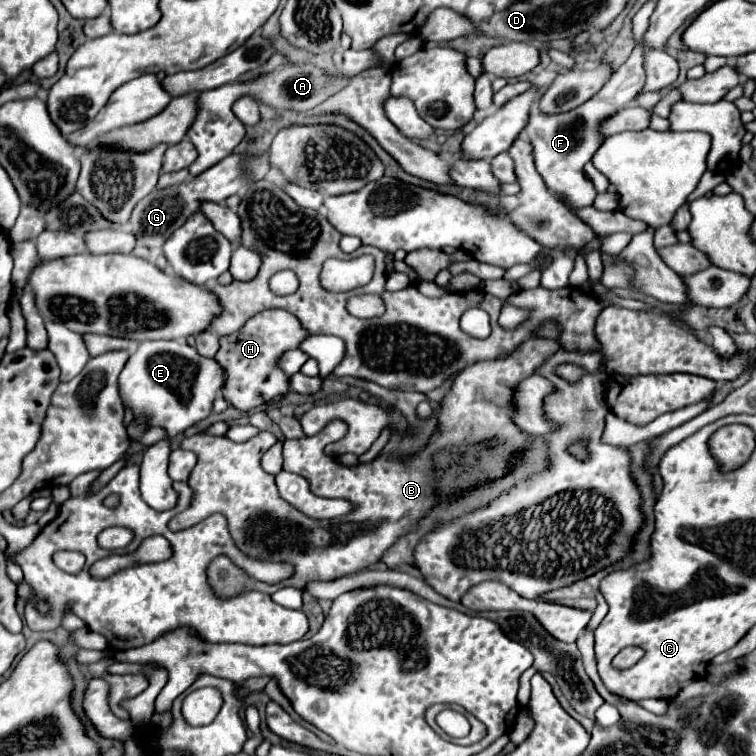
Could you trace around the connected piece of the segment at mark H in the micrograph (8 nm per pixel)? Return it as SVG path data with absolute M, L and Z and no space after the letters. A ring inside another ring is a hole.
M271 309L257 313L237 333L221 337L221 349L217 351L215 359L227 371L223 397L233 407L241 411L249 411L277 395L285 395L289 391L289 377L281 369L277 369L277 359L283 351L295 349L299 341L303 341L307 335L309 333L301 329L297 317L281 309Z

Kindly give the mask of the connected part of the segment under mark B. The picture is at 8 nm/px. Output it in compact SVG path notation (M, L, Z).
M527 339L507 357L479 361L477 365L463 369L441 403L443 407L439 409L439 429L435 437L407 467L393 461L389 455L371 463L359 463L351 469L337 465L333 457L323 453L323 447L332 443L333 438L342 438L346 434L347 424L339 419L329 421L323 431L313 437L285 441L283 465L321 465L317 495L325 499L345 499L355 505L351 513L339 519L307 517L281 499L273 475L265 473L259 465L263 453L277 443L273 433L259 433L245 443L201 433L183 437L181 449L197 455L197 463L189 475L189 485L195 495L191 507L169 521L169 529L179 531L181 519L189 519L191 515L223 513L235 545L245 555L261 561L291 561L291 565L295 565L295 573L287 581L279 581L279 585L257 585L257 591L269 595L285 585L303 589L311 581L333 581L369 567L381 559L383 551L391 547L399 535L407 533L415 521L439 501L439 495L455 495L465 487L501 477L507 471L509 457L527 443L525 433L511 423L513 387L521 379L531 377L547 355L555 351L557 343L551 339Z

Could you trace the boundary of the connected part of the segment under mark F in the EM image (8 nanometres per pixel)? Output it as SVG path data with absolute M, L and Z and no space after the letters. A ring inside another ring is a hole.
M635 47L631 57L611 75L611 79L605 83L605 87L591 97L587 103L581 107L561 113L561 115L543 115L539 111L531 113L531 121L527 125L527 137L533 145L533 155L535 155L535 167L539 175L543 177L547 189L551 193L561 195L561 201L577 213L583 207L591 207L597 193L591 181L587 179L583 167L587 161L591 161L593 153L601 145L601 135L599 135L599 123L613 115L615 111L623 109L627 103L635 99L635 95L643 89L645 85L645 71L643 71L643 49Z

